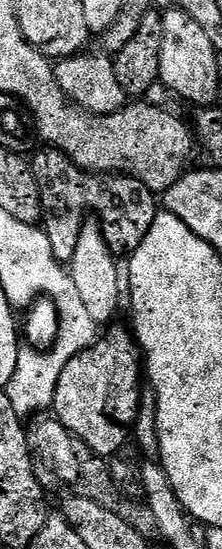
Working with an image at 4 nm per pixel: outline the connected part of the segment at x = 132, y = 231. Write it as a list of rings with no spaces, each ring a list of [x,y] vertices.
[[[41,147],[41,150],[34,157],[31,157],[31,164],[37,186],[41,192],[43,228],[47,239],[51,239],[51,251],[55,251],[55,259],[59,259],[63,263],[72,261],[75,247],[79,243],[79,231],[85,224],[87,215],[96,215],[99,218],[101,230],[105,233],[107,247],[121,259],[132,255],[139,247],[139,243],[143,243],[147,231],[151,231],[151,223],[155,223],[155,215],[159,212],[159,197],[158,194],[152,193],[139,179],[115,173],[104,175],[90,173],[77,166],[66,153],[60,153],[58,149],[52,147]]]

